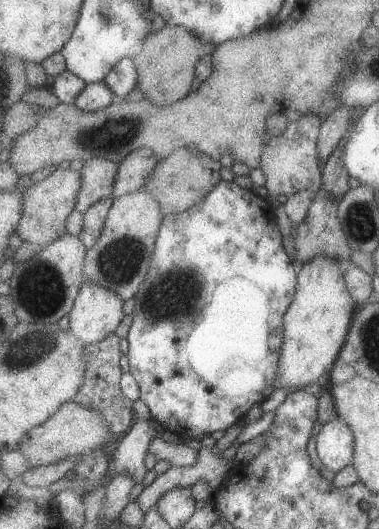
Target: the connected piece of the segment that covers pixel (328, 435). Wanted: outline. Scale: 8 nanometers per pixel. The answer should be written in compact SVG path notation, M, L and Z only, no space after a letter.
M334 418L322 426L317 438L317 453L330 472L340 472L353 464L354 434L342 418Z

